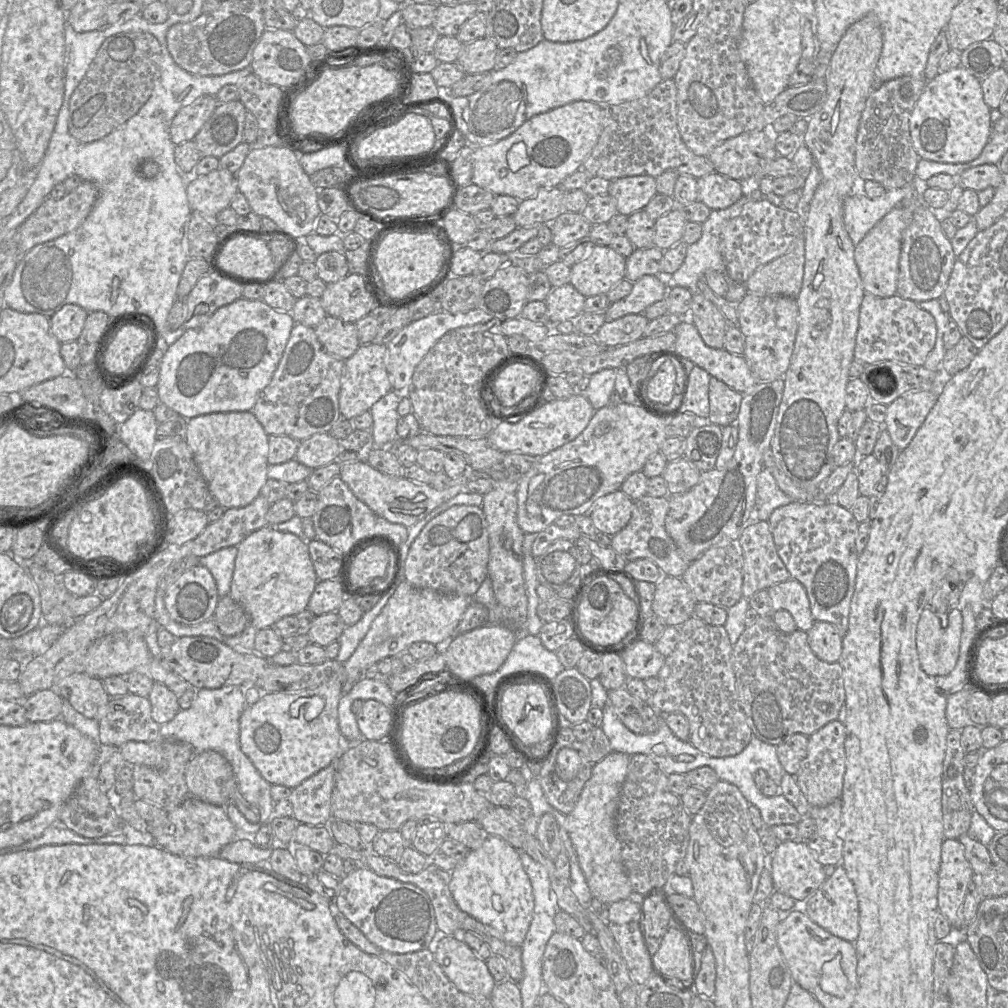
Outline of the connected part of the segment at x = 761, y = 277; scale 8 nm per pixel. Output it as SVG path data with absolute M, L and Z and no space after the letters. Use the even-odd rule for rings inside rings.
M800 236L785 254L758 268L745 283L745 289L755 295L796 299L802 288L804 263L804 237Z

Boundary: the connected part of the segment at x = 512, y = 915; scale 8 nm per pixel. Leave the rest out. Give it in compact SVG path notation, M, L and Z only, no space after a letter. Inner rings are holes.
M487 835L483 844L477 849L470 850L464 860L451 871L449 889L456 904L463 912L497 930L501 939L507 944L521 946L532 920L534 895L518 849L498 836Z

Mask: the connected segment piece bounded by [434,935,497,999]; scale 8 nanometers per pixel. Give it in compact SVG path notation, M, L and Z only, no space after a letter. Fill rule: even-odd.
M446 935L438 942L434 957L444 974L459 991L475 999L490 999L497 983L489 972L485 961L478 959L466 943L455 935Z

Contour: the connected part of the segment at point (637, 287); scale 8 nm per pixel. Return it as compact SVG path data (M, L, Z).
M644 275L633 283L628 296L610 304L604 313L605 319L614 321L629 314L641 314L647 307L664 299L667 290L664 277Z

